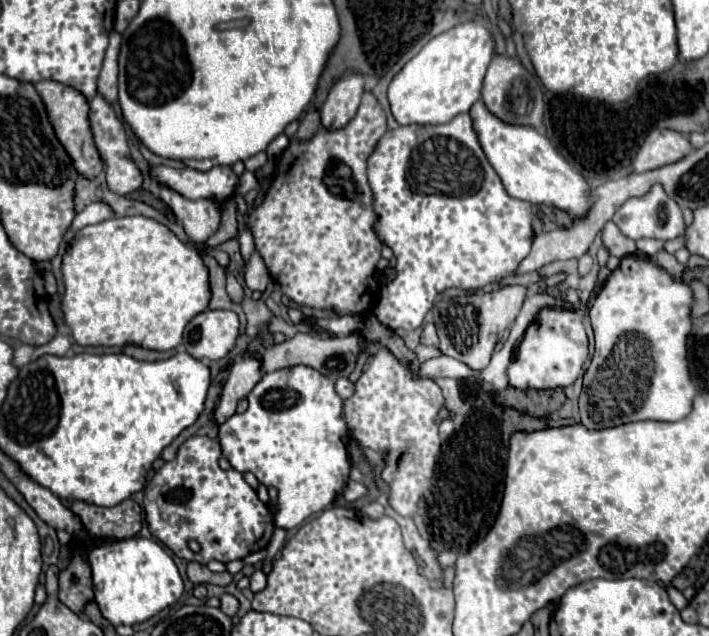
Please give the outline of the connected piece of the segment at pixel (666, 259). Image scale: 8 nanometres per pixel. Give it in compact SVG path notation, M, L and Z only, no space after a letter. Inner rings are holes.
M660 250L656 256L652 256L654 262L658 262L660 266L664 266L674 278L682 278L682 272L684 272L684 264L680 264L672 254L668 254L666 250Z

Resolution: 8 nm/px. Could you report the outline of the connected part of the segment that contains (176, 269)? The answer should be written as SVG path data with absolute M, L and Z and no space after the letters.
M146 216L110 218L76 232L74 242L62 256L64 296L62 314L80 346L126 346L136 344L150 350L172 350L180 344L184 326L192 316L208 308L208 270L196 250L182 244L164 224Z

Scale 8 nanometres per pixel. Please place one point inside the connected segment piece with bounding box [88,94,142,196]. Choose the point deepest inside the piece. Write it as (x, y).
(123, 177)

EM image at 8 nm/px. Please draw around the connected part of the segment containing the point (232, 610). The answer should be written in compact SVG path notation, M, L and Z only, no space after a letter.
M222 594L218 600L220 600L220 610L222 610L226 616L234 618L234 616L238 614L238 600L236 600L232 594Z

